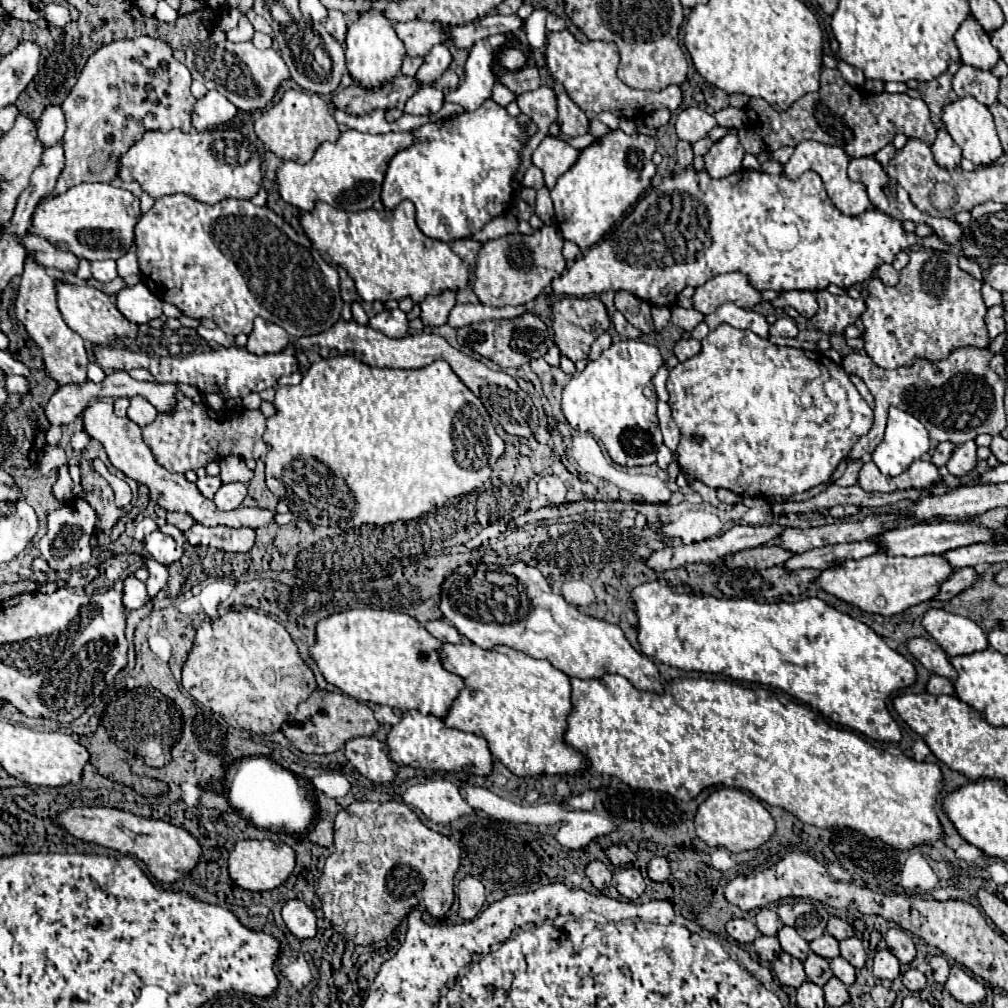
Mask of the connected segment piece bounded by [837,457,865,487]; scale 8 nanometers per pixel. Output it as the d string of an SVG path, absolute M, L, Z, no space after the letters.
M861 457L861 459L855 459L855 461L851 461L851 463L847 465L845 473L843 473L843 475L837 479L837 485L841 485L841 487L855 485L855 483L857 483L857 479L859 479L859 471L861 471L863 463L865 463L865 459L863 459L863 457Z

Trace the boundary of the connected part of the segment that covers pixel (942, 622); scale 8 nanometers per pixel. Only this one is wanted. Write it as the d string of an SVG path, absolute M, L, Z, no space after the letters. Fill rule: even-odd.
M933 607L923 615L923 627L947 655L967 655L989 647L983 629L967 617Z

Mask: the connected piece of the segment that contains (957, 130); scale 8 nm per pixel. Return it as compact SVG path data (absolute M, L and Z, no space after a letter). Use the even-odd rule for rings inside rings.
M967 95L967 97L945 103L941 119L945 123L945 129L953 137L953 141L961 147L965 159L969 159L969 161L973 161L977 165L991 165L1003 155L1003 147L1001 147L1001 141L997 137L997 131L995 131L993 115L973 95Z

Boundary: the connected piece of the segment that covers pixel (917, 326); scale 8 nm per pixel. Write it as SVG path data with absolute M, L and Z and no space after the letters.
M933 249L911 251L911 259L901 269L901 279L895 287L885 287L881 279L873 277L867 289L869 289L869 297L865 299L867 309L861 315L861 321L865 325L863 331L865 351L883 369L897 369L901 365L909 365L913 363L915 357L945 359L945 355L949 355L957 347L967 347L967 345L987 347L991 343L983 321L987 307L981 297L981 281L961 271L957 265L957 257L953 253L933 251Z

